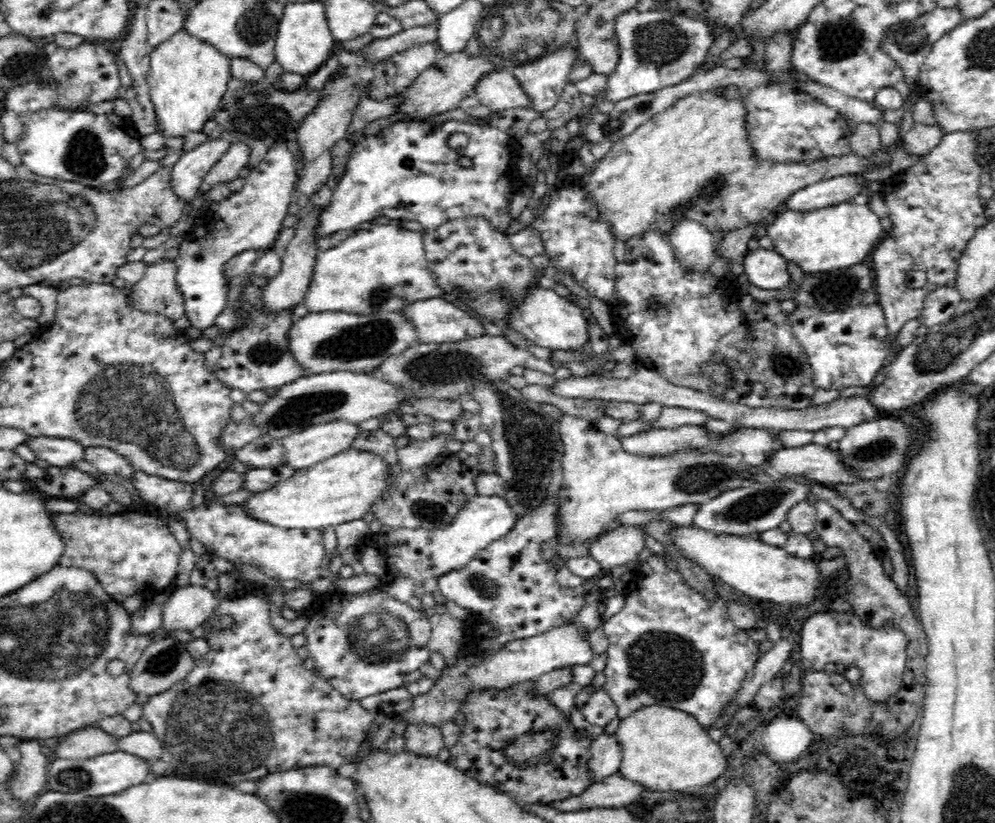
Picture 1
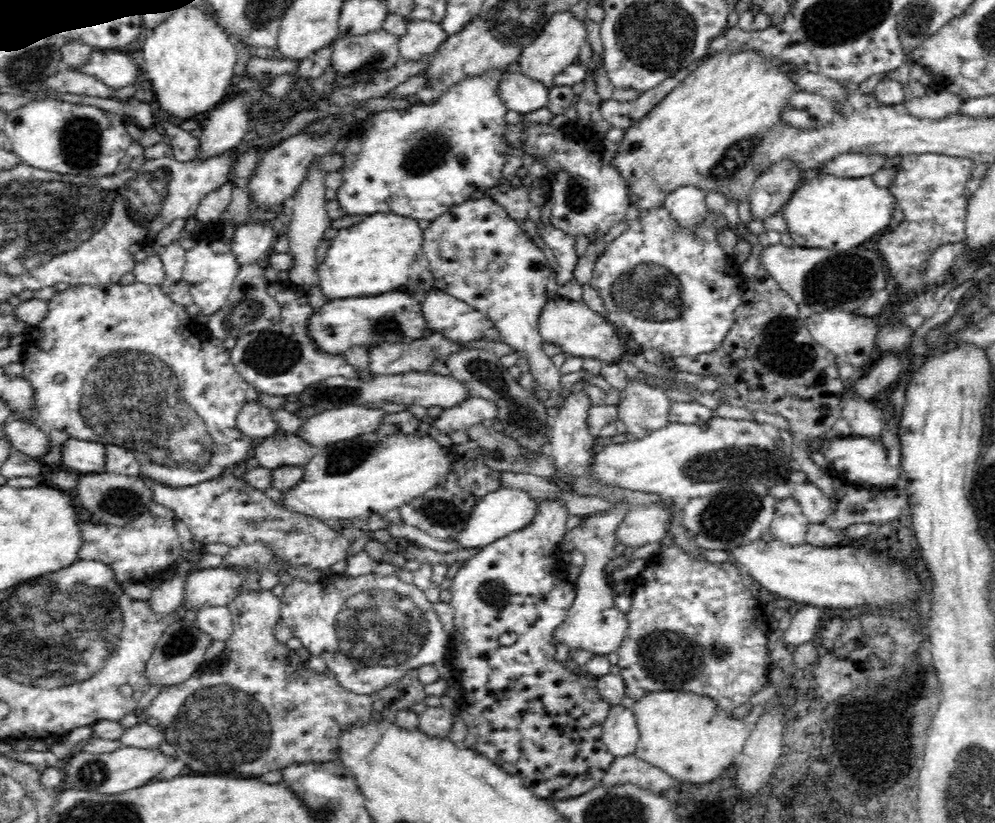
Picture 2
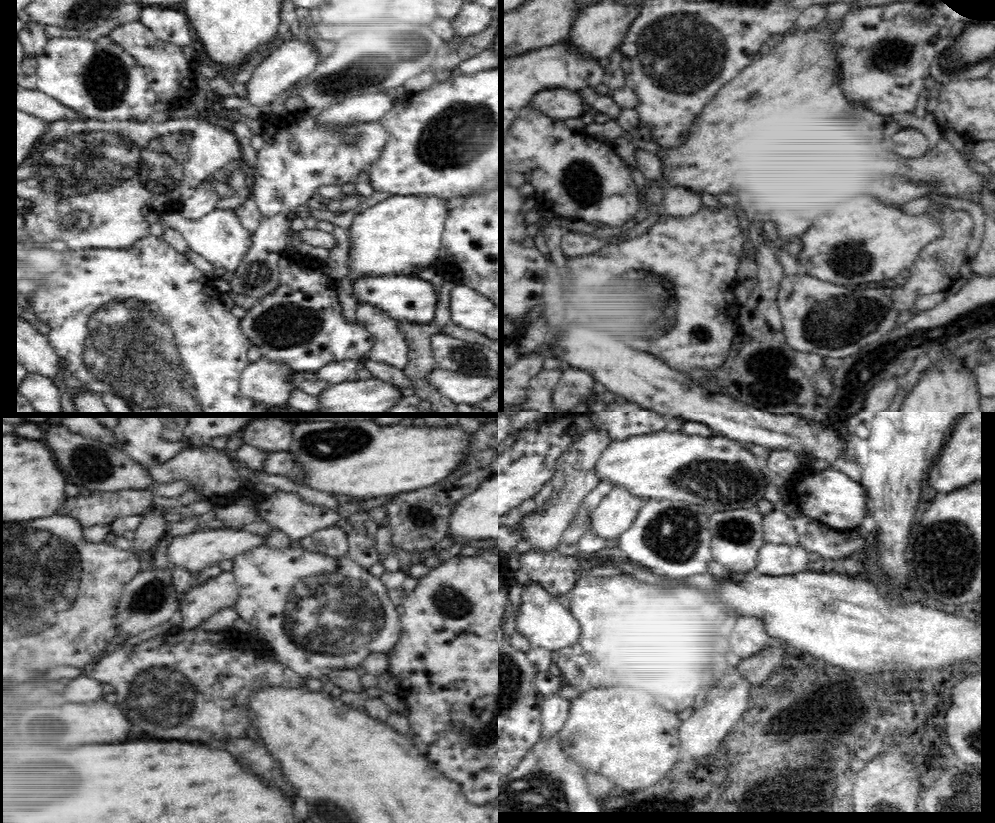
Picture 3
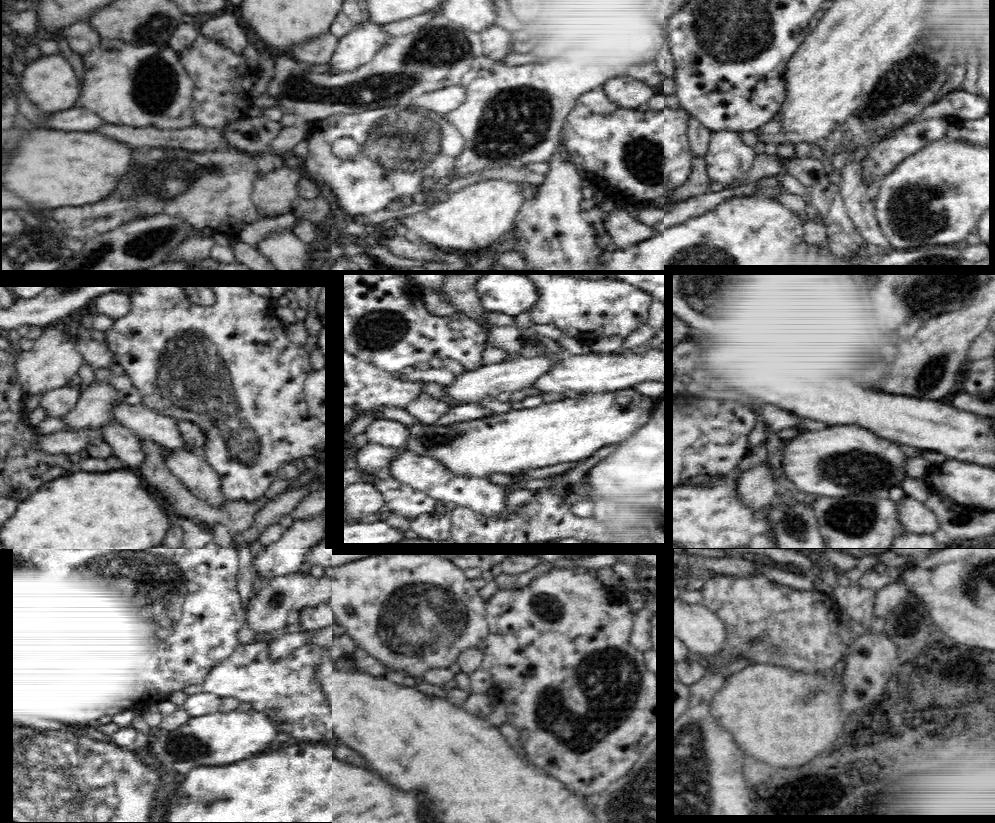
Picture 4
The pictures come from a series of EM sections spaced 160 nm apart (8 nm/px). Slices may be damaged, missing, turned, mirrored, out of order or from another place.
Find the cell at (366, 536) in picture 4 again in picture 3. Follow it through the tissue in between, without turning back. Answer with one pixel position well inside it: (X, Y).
(196, 553)

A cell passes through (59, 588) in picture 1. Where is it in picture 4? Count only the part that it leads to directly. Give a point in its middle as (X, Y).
(171, 610)

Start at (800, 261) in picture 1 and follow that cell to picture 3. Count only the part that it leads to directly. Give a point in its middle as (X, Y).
(858, 241)

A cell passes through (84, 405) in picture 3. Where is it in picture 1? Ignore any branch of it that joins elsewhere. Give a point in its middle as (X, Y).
(58, 452)

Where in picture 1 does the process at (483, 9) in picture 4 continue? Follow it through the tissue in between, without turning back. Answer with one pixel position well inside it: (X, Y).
(349, 15)

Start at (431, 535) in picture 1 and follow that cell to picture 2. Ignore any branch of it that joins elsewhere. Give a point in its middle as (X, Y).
(505, 511)

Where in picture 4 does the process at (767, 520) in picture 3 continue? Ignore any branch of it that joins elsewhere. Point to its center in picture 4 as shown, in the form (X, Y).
(915, 517)

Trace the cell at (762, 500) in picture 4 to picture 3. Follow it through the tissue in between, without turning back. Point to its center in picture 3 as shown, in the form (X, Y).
(615, 515)

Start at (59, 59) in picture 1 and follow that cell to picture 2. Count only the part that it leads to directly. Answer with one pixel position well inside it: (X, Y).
(118, 71)

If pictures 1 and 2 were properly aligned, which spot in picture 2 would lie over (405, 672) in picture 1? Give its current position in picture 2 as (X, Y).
(408, 668)

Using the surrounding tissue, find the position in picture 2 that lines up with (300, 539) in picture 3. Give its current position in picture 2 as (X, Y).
(339, 552)

